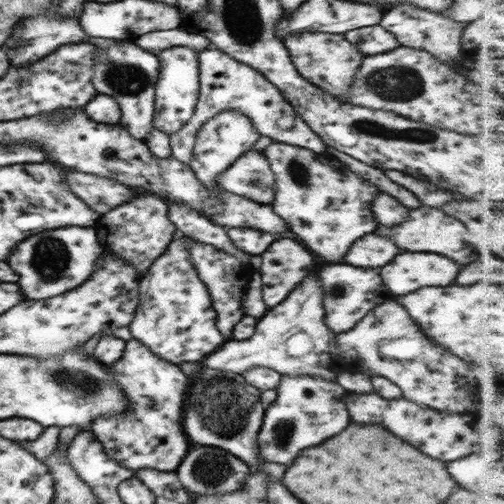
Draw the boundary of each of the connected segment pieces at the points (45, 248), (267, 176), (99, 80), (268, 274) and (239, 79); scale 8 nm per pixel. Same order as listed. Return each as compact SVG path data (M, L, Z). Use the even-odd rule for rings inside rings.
M68 226L44 230L17 242L8 254L7 264L18 274L21 291L30 300L44 300L75 289L86 282L96 268L96 260L104 254L104 245L95 227Z
M255 149L244 153L223 173L217 174L215 181L224 191L260 204L270 204L274 200L276 176L264 153Z
M132 40L108 48L97 48L93 58L92 84L97 94L111 96L121 110L120 126L132 136L145 140L153 129L155 84L159 77L160 61L154 52L140 48Z
M276 240L261 254L262 292L266 306L276 306L312 272L314 256L294 240Z
M211 45L197 53L199 60L199 99L191 119L178 132L169 135L171 156L182 164L192 160L196 133L200 127L215 114L227 110L238 111L248 116L261 136L268 136L273 141L306 148L316 153L327 154L327 144L302 120L285 100L283 94L262 73L232 58L222 50ZM282 116L292 116L292 129L282 129L276 122Z

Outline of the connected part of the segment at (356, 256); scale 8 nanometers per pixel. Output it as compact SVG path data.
M366 234L352 244L348 254L344 256L344 262L358 268L378 268L392 262L396 254L400 254L400 250L388 238L382 238L378 234Z

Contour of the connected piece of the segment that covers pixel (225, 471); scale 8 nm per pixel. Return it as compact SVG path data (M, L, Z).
M192 444L194 448L188 451L175 474L180 478L182 486L195 494L230 494L240 491L250 476L249 466L233 454L221 448Z

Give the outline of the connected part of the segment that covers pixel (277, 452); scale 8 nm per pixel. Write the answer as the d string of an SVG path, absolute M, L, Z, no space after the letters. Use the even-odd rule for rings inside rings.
M281 375L275 390L277 397L265 409L257 438L259 457L264 462L280 462L290 466L300 450L336 436L350 424L350 416L344 406L348 392L337 381L308 375Z

